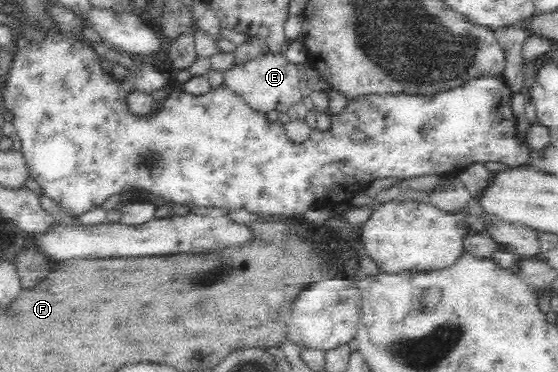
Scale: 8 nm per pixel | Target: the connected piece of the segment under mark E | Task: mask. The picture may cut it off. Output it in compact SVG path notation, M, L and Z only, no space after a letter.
M268 51L259 53L251 60L245 61L241 66L233 66L231 70L223 72L224 83L233 92L236 92L249 106L267 114L271 110L286 112L293 104L299 102L304 96L301 94L301 72L299 65L289 61L285 53Z

